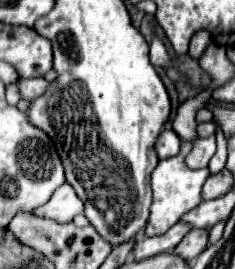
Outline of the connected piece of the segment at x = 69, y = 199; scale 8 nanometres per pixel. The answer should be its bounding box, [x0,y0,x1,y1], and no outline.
[34,182,84,222]

